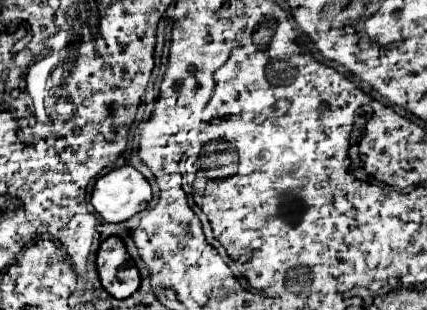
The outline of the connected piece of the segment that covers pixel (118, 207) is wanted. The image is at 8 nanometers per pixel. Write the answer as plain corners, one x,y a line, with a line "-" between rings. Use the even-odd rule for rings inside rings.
130,163
102,175
92,191
92,205
108,223
120,223
144,211
150,199
148,179

